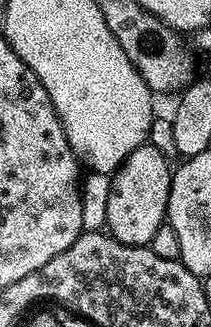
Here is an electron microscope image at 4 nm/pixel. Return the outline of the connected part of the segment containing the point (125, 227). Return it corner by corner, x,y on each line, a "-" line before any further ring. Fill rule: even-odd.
146,141
139,149
135,149
112,174
105,223
108,234
123,245
148,247
151,237
155,237
155,229
166,222
169,214
172,180
171,163
169,167
168,157
153,141

